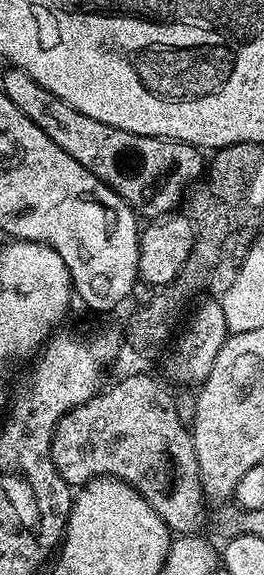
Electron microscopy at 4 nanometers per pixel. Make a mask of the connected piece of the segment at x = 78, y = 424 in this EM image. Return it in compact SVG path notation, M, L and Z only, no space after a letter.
M134 371L131 377L126 377L123 381L116 382L111 389L109 389L109 387L103 388L95 397L88 399L84 403L80 403L72 411L68 411L64 414L54 425L54 434L52 435L52 443L50 444L50 458L56 467L56 471L60 471L60 475L64 480L71 483L91 481L94 477L119 477L122 481L127 481L127 483L159 513L170 530L178 535L190 535L197 530L194 528L201 523L202 516L206 513L206 505L208 506L208 498L202 491L202 480L200 479L198 464L196 463L194 439L187 422L185 425L185 423L182 422L181 415L178 414L179 402L171 393L171 388L166 383L160 381L157 376L151 375L151 377L149 377L150 375L151 374L146 371Z

